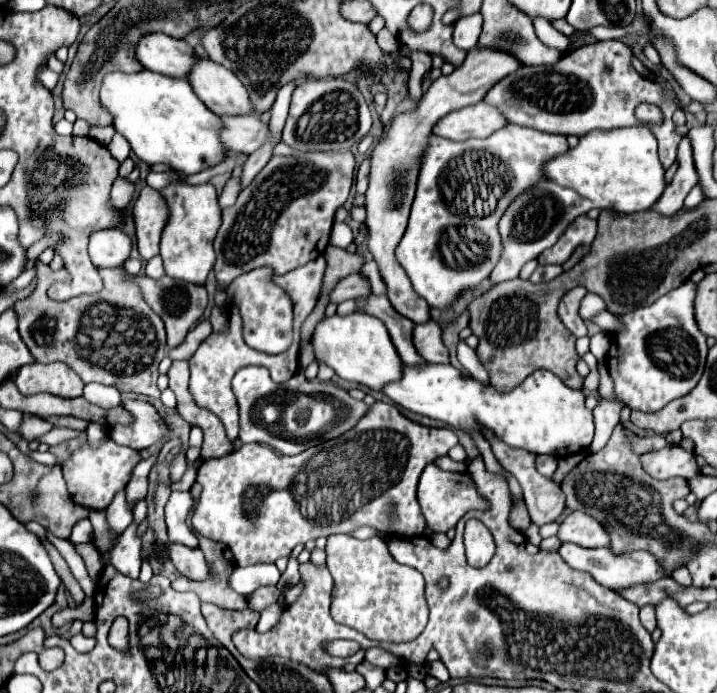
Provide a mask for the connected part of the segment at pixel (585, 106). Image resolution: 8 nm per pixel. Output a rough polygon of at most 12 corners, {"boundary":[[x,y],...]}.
{"boundary":[[598,41],[498,81],[484,101],[514,125],[578,137],[634,127],[652,101],[660,161],[676,161],[680,107]]}

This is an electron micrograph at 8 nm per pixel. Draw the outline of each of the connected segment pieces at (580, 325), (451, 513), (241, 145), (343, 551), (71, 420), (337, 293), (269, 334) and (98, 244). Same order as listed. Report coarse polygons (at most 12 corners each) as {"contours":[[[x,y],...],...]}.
{"contours":[[[568,291],[558,307],[562,323],[576,335],[586,337],[588,329],[578,307],[588,291]],[[426,465],[418,503],[434,533],[486,509],[468,473]],[[222,117],[222,141],[254,153],[270,137],[260,117]],[[332,535],[332,617],[368,639],[412,641],[424,577],[380,537]],[[50,417],[52,425],[86,431],[88,421],[78,417]],[[348,275],[330,291],[330,303],[368,297],[370,281]],[[270,267],[236,277],[244,339],[264,353],[292,345],[292,299]],[[122,229],[90,237],[96,267],[120,267],[130,257],[132,239]]]}

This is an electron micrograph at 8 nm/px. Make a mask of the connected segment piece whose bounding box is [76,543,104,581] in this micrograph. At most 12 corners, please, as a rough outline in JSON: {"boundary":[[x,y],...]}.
{"boundary":[[92,543],[76,545],[92,581],[104,567],[102,555]]}

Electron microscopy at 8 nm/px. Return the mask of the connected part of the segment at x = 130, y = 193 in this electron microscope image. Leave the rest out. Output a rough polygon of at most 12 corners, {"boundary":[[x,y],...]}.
{"boundary":[[128,177],[114,181],[112,203],[126,209],[134,197],[136,185]]}

